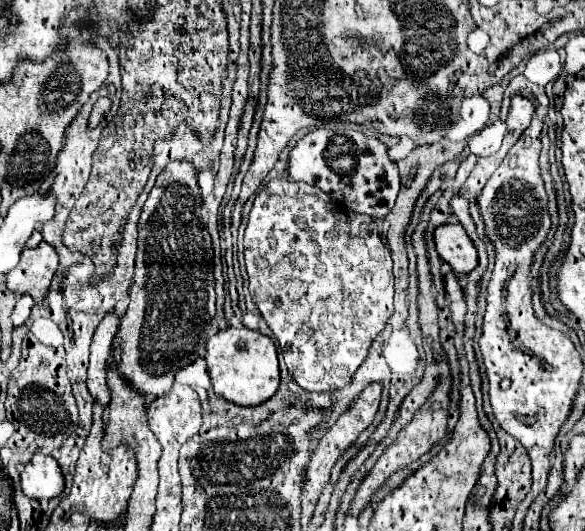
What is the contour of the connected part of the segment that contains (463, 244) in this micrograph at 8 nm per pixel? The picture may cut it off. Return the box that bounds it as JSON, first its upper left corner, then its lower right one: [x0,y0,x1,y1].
[434,224,478,274]

